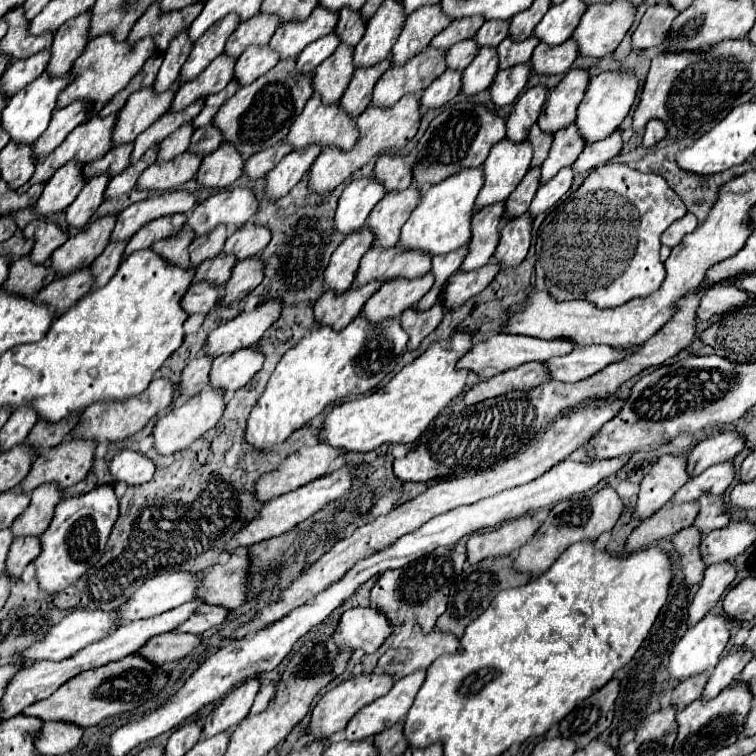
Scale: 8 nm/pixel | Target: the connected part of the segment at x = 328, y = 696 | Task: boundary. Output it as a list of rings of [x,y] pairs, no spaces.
[[[359,673],[343,683],[339,683],[337,687],[333,687],[331,691],[327,691],[319,703],[315,705],[313,709],[313,715],[311,715],[311,725],[309,725],[309,735],[313,739],[329,739],[331,735],[335,735],[337,731],[345,729],[345,725],[349,723],[349,719],[361,709],[365,707],[367,703],[375,701],[377,697],[381,695],[387,695],[389,689],[393,687],[393,675],[389,673]]]

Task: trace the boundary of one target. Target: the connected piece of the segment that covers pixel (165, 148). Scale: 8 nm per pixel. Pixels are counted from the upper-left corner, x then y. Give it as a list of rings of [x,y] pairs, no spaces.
[[[185,123],[183,127],[179,127],[179,131],[175,131],[171,137],[167,137],[167,139],[161,143],[157,161],[169,161],[171,157],[175,159],[179,153],[187,151],[187,149],[189,149],[189,143],[191,143],[193,131],[195,131],[195,129],[193,129],[193,123]]]

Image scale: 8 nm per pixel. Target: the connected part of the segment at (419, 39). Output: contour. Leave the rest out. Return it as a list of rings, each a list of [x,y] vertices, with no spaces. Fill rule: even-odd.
[[[441,3],[419,7],[415,13],[411,13],[411,17],[407,17],[405,27],[393,47],[393,65],[403,65],[405,61],[421,53],[431,43],[431,39],[449,23],[451,17],[443,15]]]

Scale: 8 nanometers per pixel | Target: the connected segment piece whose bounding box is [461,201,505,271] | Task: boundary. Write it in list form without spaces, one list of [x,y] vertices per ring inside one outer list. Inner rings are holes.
[[[505,201],[483,207],[473,215],[473,237],[469,243],[469,255],[465,257],[461,271],[479,269],[491,261],[501,233],[501,221],[505,217]]]

